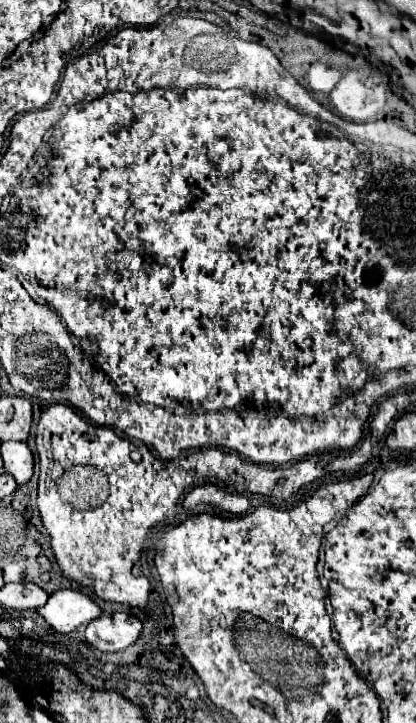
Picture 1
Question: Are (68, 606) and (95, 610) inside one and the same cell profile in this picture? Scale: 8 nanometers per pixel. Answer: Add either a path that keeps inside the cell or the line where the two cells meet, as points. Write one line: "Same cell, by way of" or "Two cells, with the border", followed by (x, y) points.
Same cell, by way of (81, 604)

